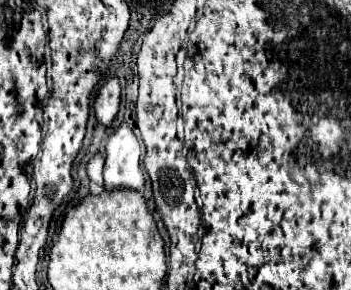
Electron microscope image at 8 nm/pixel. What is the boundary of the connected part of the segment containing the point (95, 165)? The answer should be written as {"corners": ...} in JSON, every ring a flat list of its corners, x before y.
{"corners":[[95,155,89,163,87,163,87,175,91,181,103,185,103,157]]}

